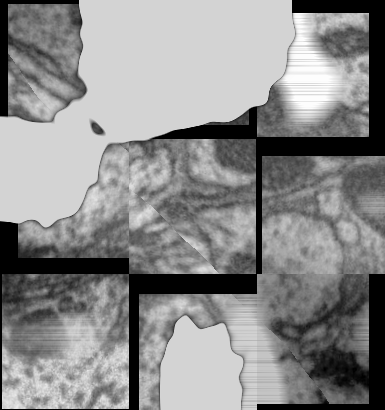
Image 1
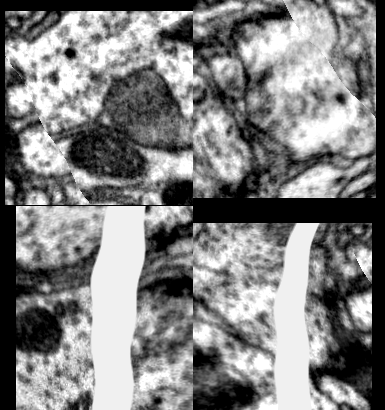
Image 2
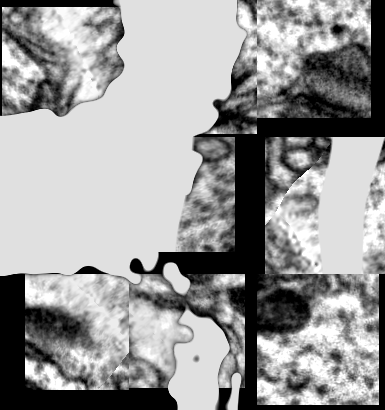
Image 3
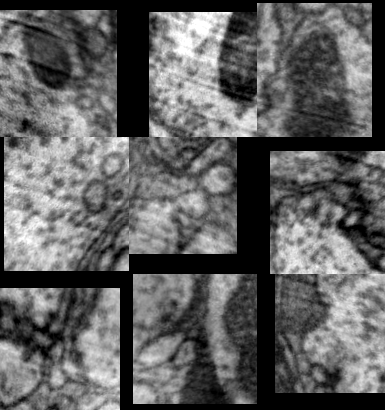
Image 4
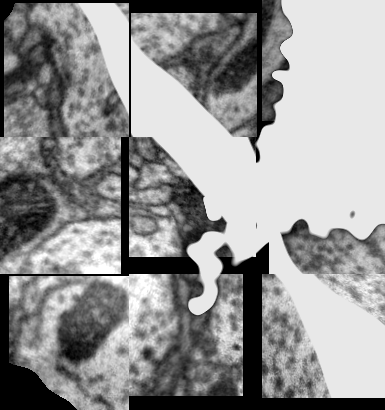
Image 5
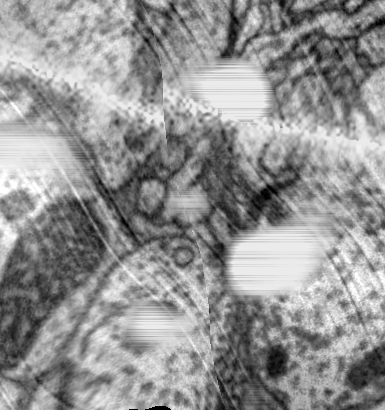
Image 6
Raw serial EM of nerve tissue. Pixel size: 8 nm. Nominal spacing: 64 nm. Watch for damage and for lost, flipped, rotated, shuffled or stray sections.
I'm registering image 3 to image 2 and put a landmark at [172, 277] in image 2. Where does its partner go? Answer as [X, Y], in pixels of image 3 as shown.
[233, 112]

